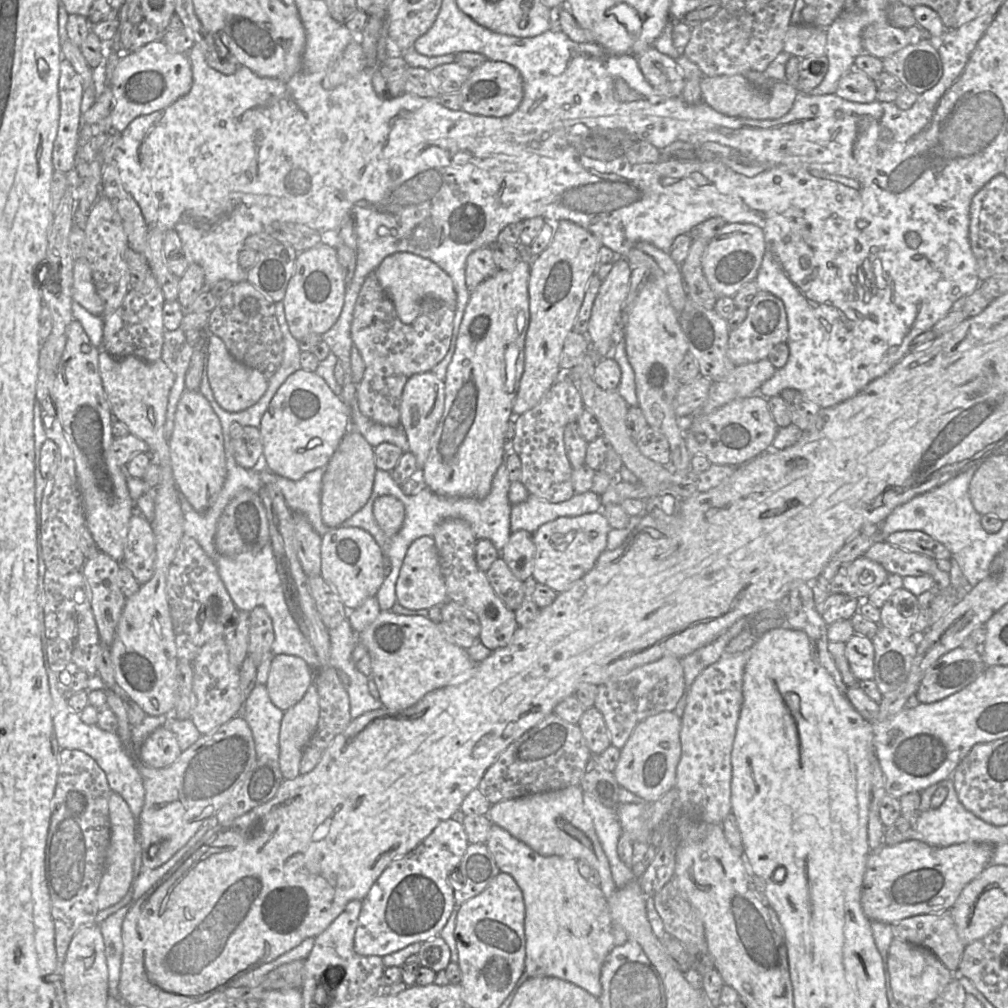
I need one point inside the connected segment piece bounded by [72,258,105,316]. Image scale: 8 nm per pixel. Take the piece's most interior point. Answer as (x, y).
(84, 292)

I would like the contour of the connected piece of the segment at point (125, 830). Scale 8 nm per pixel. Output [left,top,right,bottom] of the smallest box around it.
[96,793,142,911]

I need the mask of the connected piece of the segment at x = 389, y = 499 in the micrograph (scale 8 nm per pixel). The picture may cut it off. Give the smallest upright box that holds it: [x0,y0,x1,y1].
[373,495,405,538]

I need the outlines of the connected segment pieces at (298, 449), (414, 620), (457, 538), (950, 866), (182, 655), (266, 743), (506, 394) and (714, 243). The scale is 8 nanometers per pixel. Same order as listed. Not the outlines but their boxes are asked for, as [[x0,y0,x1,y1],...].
[[258,370,350,481],[358,611,477,710],[432,518,519,651],[861,840,993,925],[166,534,238,662],[240,684,284,759],[420,251,531,499],[703,223,765,297]]

